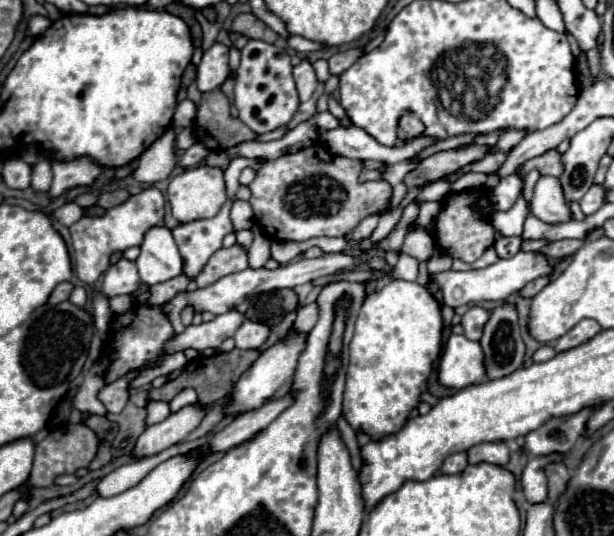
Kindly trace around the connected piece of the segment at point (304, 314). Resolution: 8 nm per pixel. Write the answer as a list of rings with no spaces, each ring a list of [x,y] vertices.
[[[307,304],[297,310],[297,318],[291,330],[297,334],[309,334],[309,330],[313,328],[313,322],[317,322],[317,304]]]

